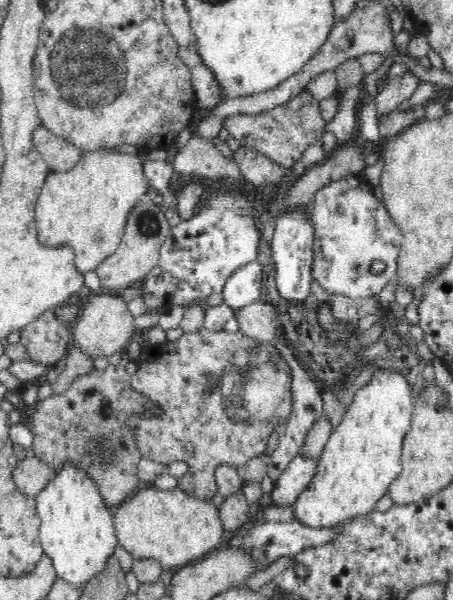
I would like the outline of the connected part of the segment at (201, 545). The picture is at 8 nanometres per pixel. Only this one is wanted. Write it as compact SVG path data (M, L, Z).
M152 486L137 490L130 499L126 498L113 508L118 543L135 558L153 558L159 561L163 569L175 570L196 561L219 545L226 530L219 508L210 499L211 497L207 495L196 495L196 492L185 491L178 486L174 489L159 489L157 486Z

